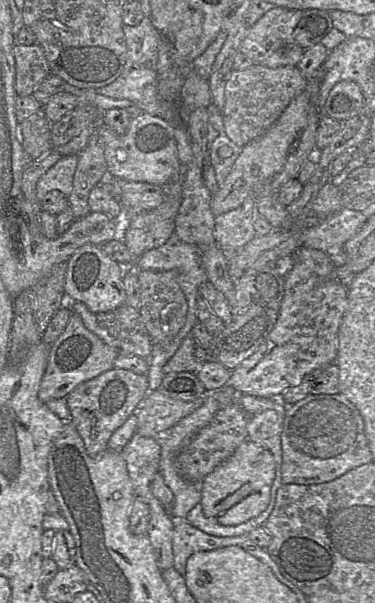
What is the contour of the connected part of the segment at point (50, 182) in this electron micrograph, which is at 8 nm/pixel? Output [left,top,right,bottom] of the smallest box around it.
[36,155,77,202]

